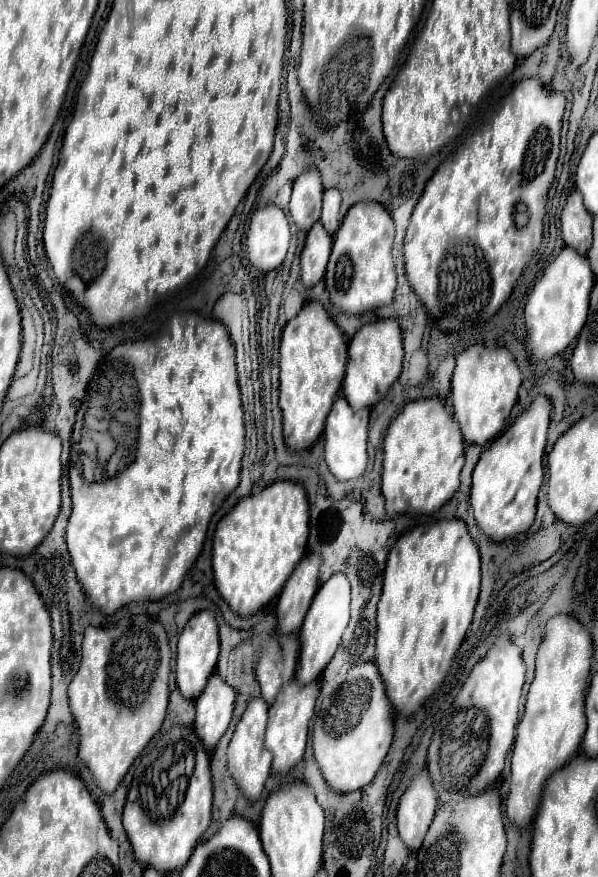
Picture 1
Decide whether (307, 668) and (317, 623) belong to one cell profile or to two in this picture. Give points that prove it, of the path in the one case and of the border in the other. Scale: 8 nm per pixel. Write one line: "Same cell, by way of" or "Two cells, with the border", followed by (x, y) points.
Same cell, by way of (315, 670)

